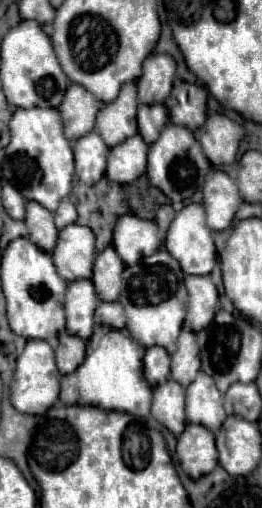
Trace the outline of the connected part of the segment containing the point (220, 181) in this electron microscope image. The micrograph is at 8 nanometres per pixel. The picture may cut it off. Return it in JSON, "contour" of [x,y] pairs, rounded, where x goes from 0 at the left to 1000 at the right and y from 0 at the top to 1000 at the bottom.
{"contour":[[[851,335],[813,339],[775,366],[775,409],[790,417],[790,445],[805,453],[874,449],[912,402],[927,402],[927,390],[905,374],[897,354],[874,350]]]}

